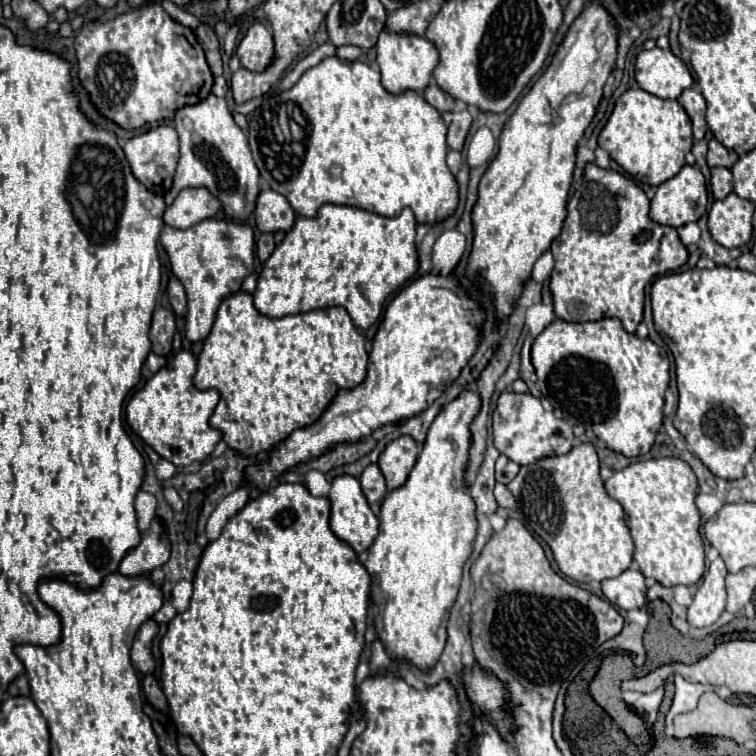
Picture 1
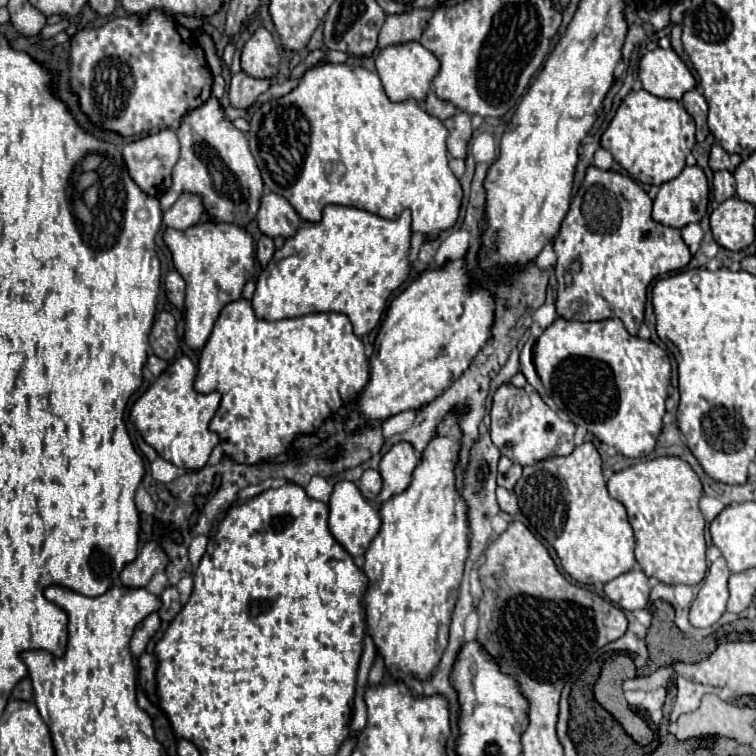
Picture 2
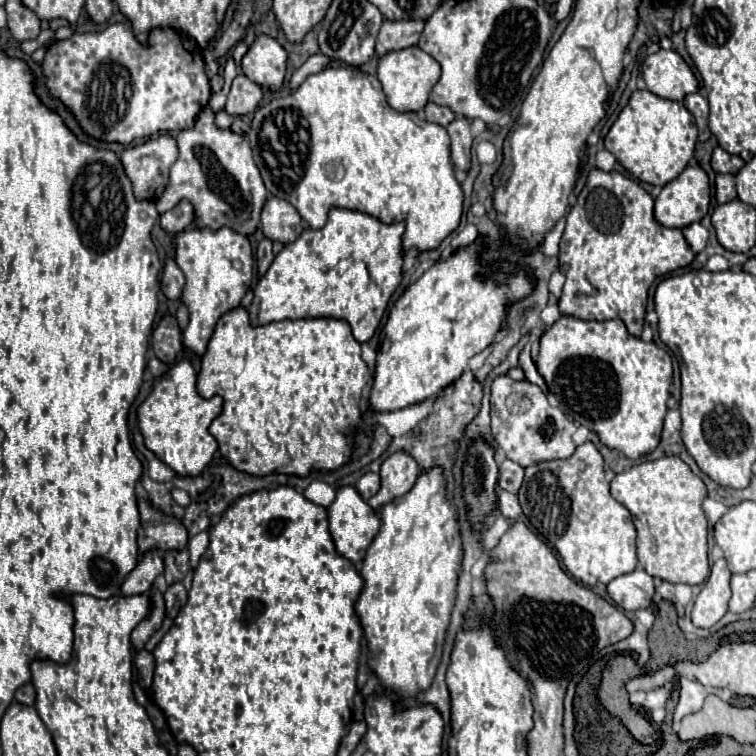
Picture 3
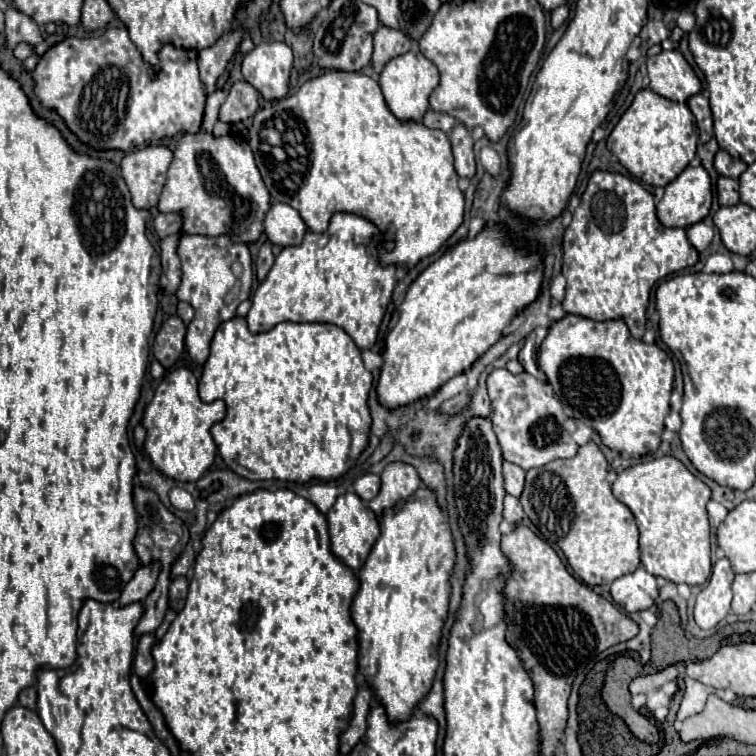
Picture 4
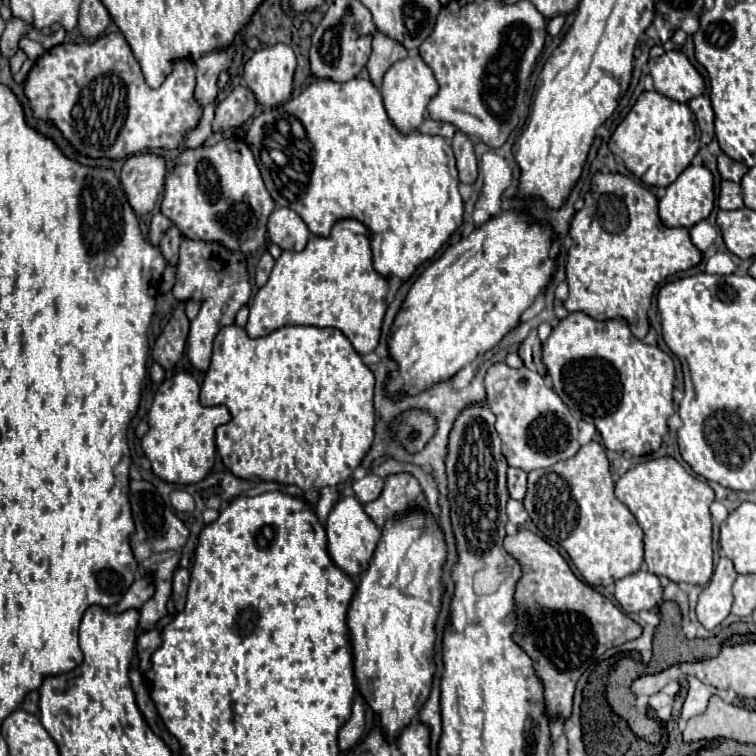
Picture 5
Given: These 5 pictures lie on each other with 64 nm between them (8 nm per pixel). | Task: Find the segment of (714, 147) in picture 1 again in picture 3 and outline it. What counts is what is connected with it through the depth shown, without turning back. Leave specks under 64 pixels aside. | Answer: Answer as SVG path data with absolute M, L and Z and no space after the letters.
M720 146L714 150L712 154L712 168L714 172L722 172L722 174L738 174L738 170L744 166L744 160L738 156L728 154L726 150L722 150Z

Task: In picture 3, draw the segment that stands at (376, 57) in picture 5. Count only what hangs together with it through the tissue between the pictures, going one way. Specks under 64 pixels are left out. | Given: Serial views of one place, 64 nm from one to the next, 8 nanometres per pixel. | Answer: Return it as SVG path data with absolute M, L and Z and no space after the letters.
M384 20L380 34L376 38L376 56L382 58L388 52L404 50L404 48L418 44L422 28L424 28L424 22L414 22L414 20L390 22L390 20Z

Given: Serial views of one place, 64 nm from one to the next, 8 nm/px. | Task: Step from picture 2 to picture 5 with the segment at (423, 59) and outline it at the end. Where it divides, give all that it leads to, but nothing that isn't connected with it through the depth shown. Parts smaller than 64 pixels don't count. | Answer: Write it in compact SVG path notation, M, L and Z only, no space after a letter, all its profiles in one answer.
M408 56L408 58L392 64L392 68L384 74L380 92L382 92L384 108L386 108L392 124L396 124L396 128L400 128L400 132L414 132L424 122L426 106L432 100L432 96L436 96L438 84L434 80L432 70L424 64L424 60L420 56Z

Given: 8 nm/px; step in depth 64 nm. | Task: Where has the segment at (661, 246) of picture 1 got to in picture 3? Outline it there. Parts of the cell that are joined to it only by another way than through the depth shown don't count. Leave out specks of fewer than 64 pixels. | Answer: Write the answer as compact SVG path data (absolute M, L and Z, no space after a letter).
M590 170L584 190L578 196L576 206L568 214L566 230L560 242L560 272L566 276L564 292L558 302L562 314L570 314L582 320L624 320L628 332L636 338L642 334L644 310L648 300L648 288L658 276L686 268L694 260L694 252L688 246L680 228L666 228L654 220L654 198L632 178L620 172Z

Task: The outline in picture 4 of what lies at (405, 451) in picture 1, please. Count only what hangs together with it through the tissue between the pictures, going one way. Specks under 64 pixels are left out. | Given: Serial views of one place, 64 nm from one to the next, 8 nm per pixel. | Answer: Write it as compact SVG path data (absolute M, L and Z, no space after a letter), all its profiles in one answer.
M388 464L382 472L382 488L374 500L368 502L368 508L380 518L384 510L394 508L398 502L408 500L422 486L420 476L408 464Z

